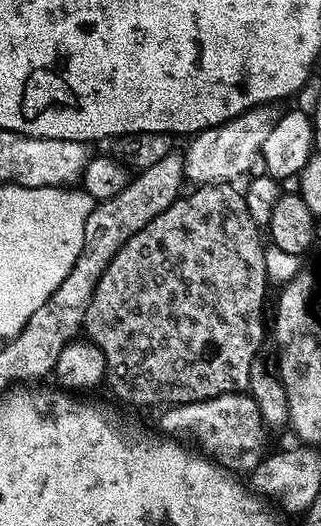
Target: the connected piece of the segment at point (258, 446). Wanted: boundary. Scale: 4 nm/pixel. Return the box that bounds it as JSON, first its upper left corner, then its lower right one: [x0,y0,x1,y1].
[164,392,266,470]

